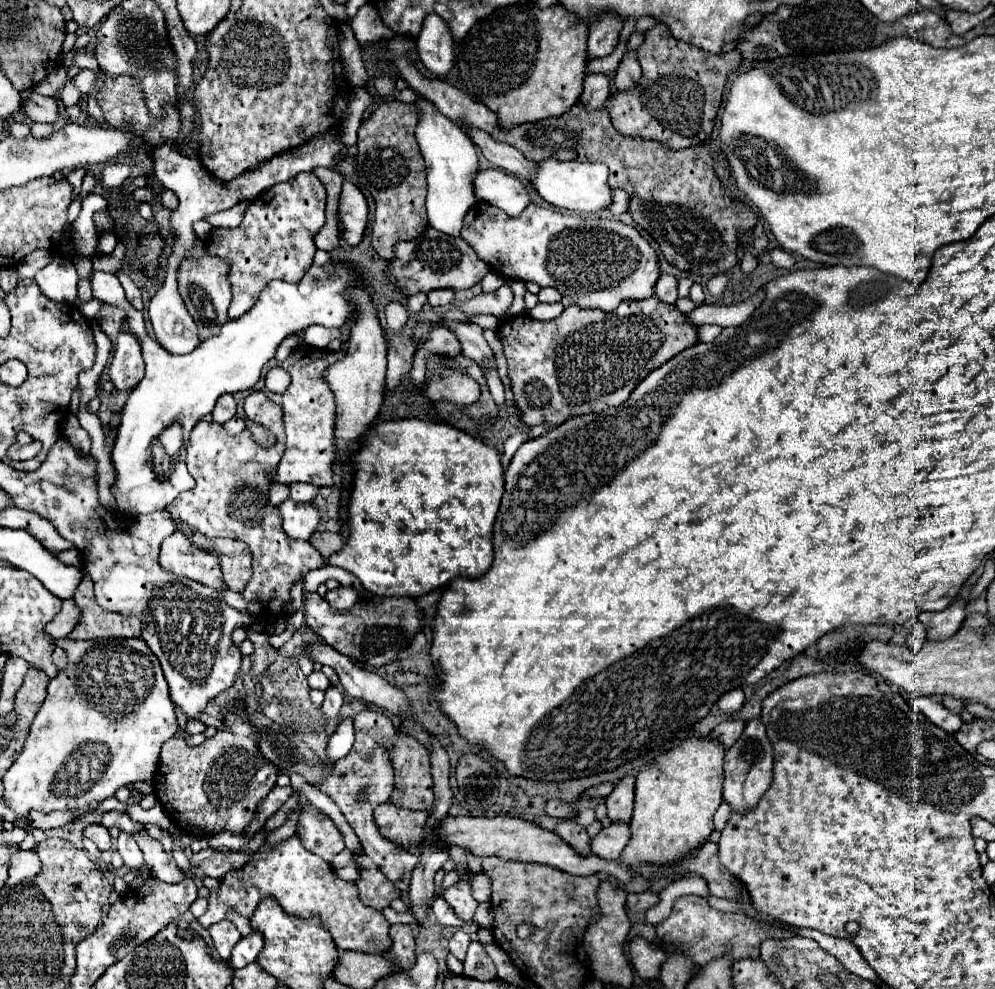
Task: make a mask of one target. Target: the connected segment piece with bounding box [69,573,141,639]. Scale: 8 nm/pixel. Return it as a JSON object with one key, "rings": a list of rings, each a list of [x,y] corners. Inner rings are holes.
{"rings":[[[85,573],[83,581],[75,591],[75,603],[81,607],[81,621],[69,637],[73,639],[103,639],[103,637],[139,637],[141,621],[117,613],[103,611],[95,605],[93,581]]]}

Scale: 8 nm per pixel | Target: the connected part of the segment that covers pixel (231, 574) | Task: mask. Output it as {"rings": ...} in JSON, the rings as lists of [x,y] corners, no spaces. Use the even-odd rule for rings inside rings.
{"rings":[[[195,535],[203,541],[201,549],[219,557],[219,565],[223,571],[223,587],[231,591],[243,591],[247,581],[251,579],[251,553],[245,543],[237,539],[205,539],[203,535]]]}

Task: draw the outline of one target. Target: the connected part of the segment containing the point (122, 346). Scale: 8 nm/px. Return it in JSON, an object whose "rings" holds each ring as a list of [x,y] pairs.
{"rings":[[[121,331],[115,343],[113,361],[109,365],[109,375],[117,391],[131,391],[145,373],[145,363],[141,357],[141,343],[129,331]]]}

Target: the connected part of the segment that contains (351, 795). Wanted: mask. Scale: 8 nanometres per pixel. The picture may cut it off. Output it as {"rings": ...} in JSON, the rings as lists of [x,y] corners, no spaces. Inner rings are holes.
{"rings":[[[373,709],[361,711],[355,717],[353,749],[349,751],[347,757],[343,757],[335,763],[331,775],[317,789],[327,793],[337,803],[337,807],[345,815],[347,823],[357,833],[365,855],[373,859],[373,863],[381,869],[381,873],[401,893],[407,893],[411,873],[421,863],[421,857],[415,851],[411,853],[407,849],[393,847],[391,841],[387,841],[379,835],[377,827],[373,823],[373,809],[381,803],[387,803],[391,793],[393,793],[393,765],[391,765],[391,759],[389,759],[389,747],[393,747],[393,743],[395,743],[395,727],[393,727],[391,719],[381,711],[373,711]],[[361,795],[365,795],[365,797],[361,799]]]}

